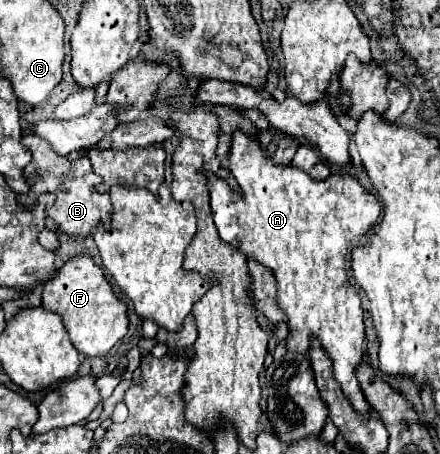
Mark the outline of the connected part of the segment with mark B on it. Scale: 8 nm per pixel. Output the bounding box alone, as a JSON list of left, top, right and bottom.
[22,125,111,237]

